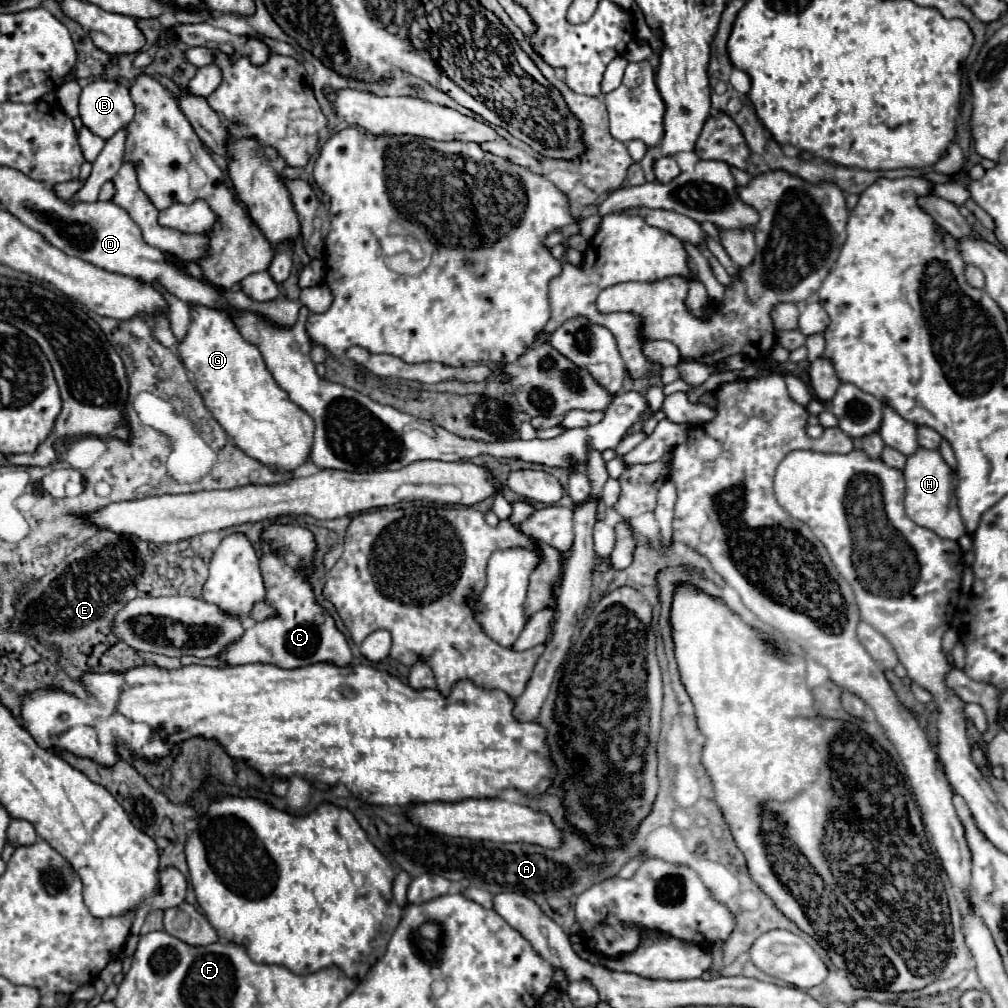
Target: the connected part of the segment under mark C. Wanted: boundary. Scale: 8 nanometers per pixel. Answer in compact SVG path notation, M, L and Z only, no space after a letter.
M270 524L260 534L262 556L260 572L266 586L266 602L276 610L274 616L254 622L242 636L240 642L232 644L220 658L228 664L276 664L280 668L300 668L316 662L330 662L336 666L348 666L352 662L352 652L346 636L338 630L336 620L324 610L310 584L310 574L314 572L316 538L308 528L294 524Z

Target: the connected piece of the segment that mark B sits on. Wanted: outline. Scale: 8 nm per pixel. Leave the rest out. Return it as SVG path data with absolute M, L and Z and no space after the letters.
M94 80L80 94L82 124L100 138L112 138L134 118L134 102L128 88L120 82Z

